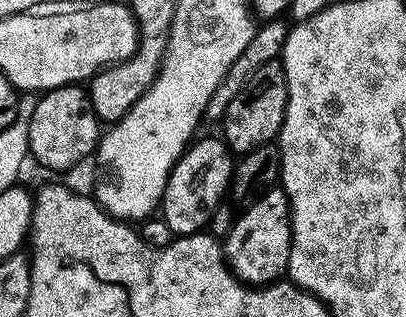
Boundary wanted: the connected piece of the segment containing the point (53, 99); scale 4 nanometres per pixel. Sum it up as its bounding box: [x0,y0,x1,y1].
[29,85,103,171]

